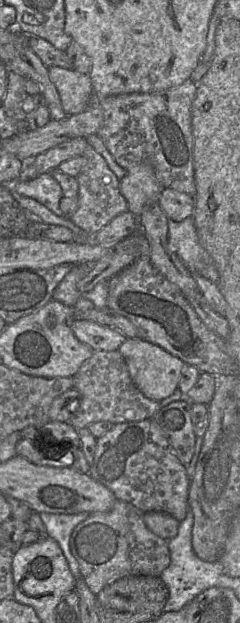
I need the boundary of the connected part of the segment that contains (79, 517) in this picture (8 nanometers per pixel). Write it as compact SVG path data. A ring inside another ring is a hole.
M32 512L28 523L28 528L40 534L41 540L45 537L52 538L61 548L69 569L75 579L81 578L78 563L70 549L70 537L73 530L80 523L90 516L87 512L79 514L53 514L53 513L34 513Z

